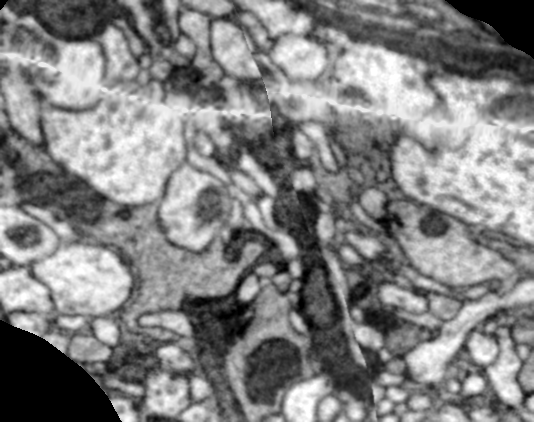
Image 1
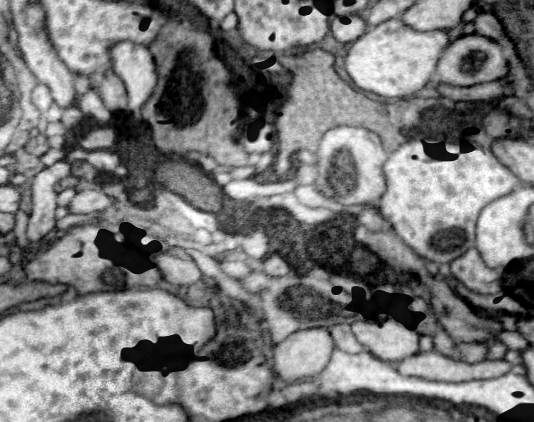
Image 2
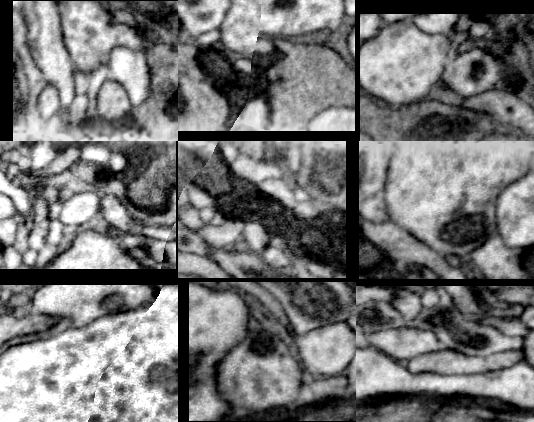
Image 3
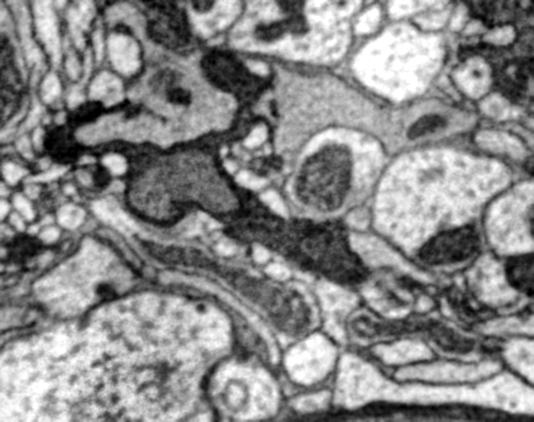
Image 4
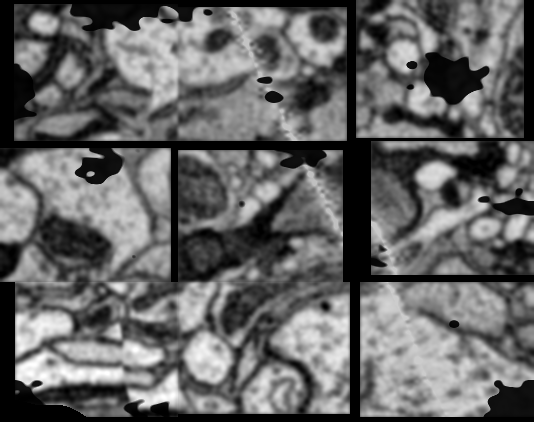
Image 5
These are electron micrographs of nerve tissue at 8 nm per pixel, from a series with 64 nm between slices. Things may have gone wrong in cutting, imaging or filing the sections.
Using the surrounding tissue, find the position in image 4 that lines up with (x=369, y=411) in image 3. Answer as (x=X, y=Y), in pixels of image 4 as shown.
(x=358, y=417)

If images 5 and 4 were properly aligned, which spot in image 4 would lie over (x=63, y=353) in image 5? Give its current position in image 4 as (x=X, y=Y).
(x=484, y=376)

